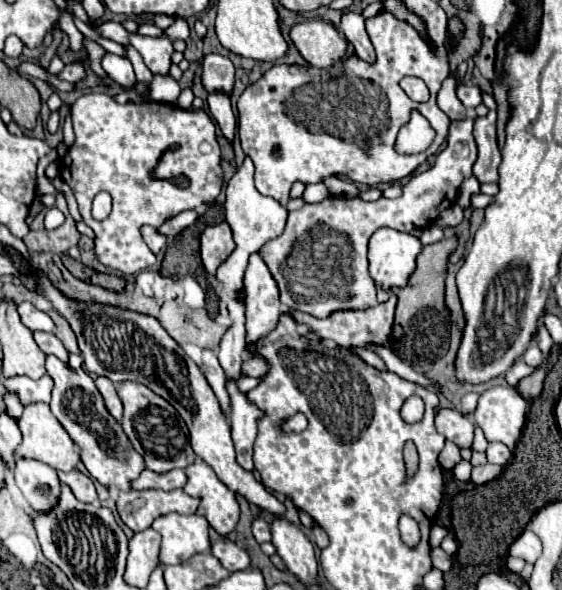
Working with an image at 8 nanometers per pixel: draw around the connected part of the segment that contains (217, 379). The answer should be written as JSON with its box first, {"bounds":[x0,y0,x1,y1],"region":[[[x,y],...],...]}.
{"bounds":[201,349,231,415],"region":[[[203,349],[201,359],[203,359],[203,375],[207,377],[209,385],[213,387],[213,391],[215,391],[215,395],[219,399],[219,405],[221,405],[223,413],[227,415],[229,409],[231,409],[231,399],[229,399],[229,393],[225,389],[227,379],[225,379],[225,373],[223,373],[221,365],[219,365],[219,359],[211,349]]]}

